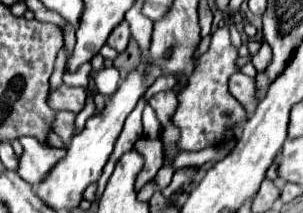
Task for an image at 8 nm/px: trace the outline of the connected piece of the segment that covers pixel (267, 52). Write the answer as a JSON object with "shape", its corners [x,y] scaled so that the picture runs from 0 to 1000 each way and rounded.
{"shape":[[[865,202],[858,239],[845,258],[832,258],[832,305],[845,315],[845,333],[871,333],[884,315],[891,277],[898,277],[898,230],[884,230],[884,211]]]}

